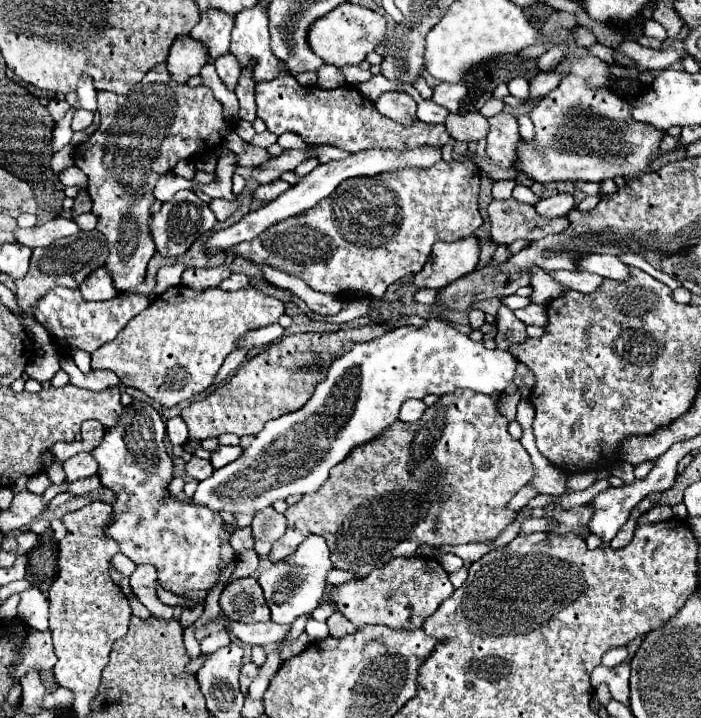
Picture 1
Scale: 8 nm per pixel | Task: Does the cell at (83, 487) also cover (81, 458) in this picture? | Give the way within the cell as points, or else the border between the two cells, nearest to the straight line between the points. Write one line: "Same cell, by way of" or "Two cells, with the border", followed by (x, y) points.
Two cells, with the border (69, 483), (80, 479), (87, 479), (88, 477), (93, 477), (94, 475), (99, 476)

